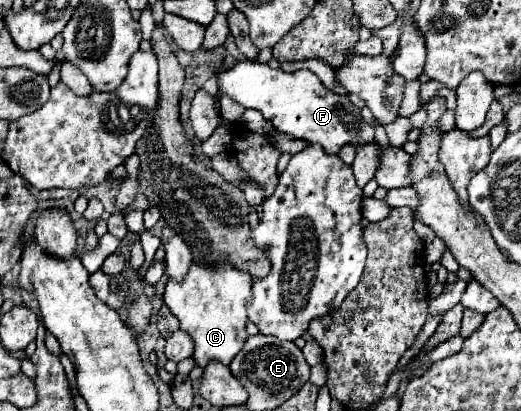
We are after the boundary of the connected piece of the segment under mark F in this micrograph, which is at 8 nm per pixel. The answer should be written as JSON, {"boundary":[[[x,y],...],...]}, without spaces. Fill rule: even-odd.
{"boundary":[[[244,60],[226,72],[218,72],[216,78],[220,82],[220,94],[230,96],[244,108],[260,110],[262,116],[290,140],[322,144],[324,152],[332,156],[344,146],[360,148],[374,140],[374,126],[362,118],[360,108],[356,108],[348,96],[338,96],[328,90],[310,70],[288,74],[256,60]]]}

